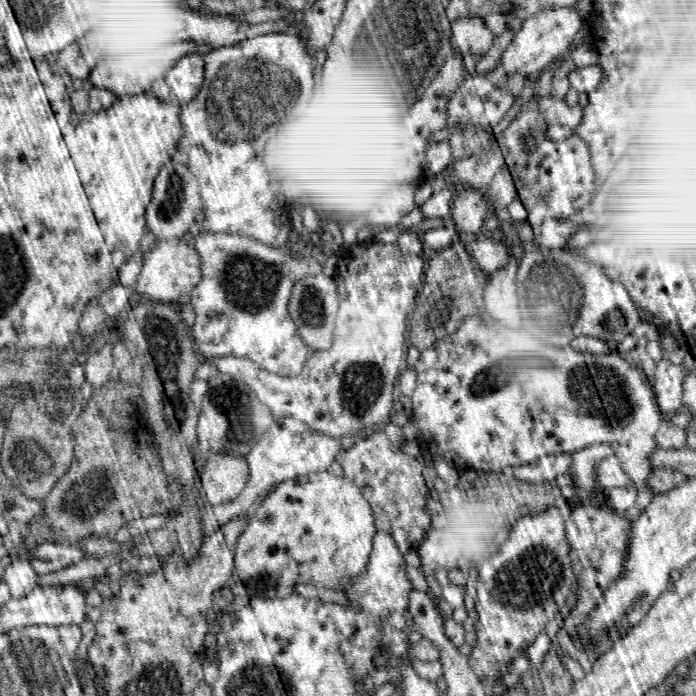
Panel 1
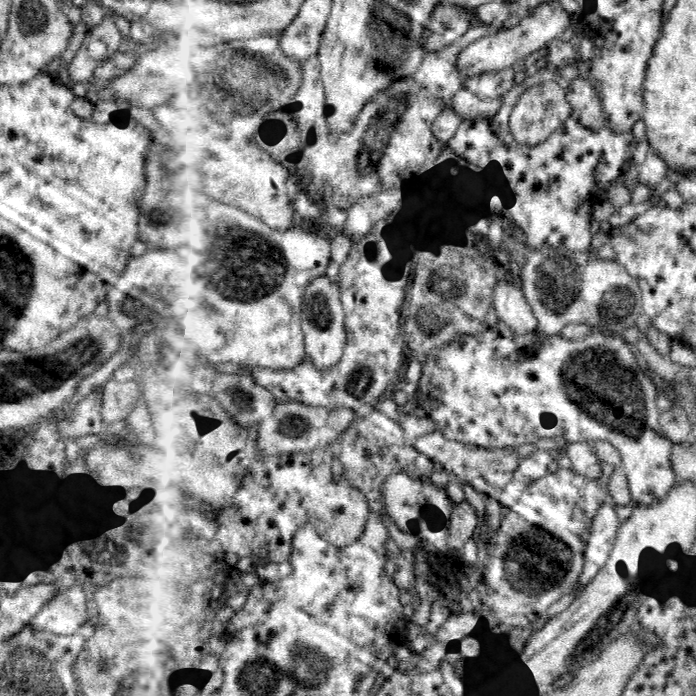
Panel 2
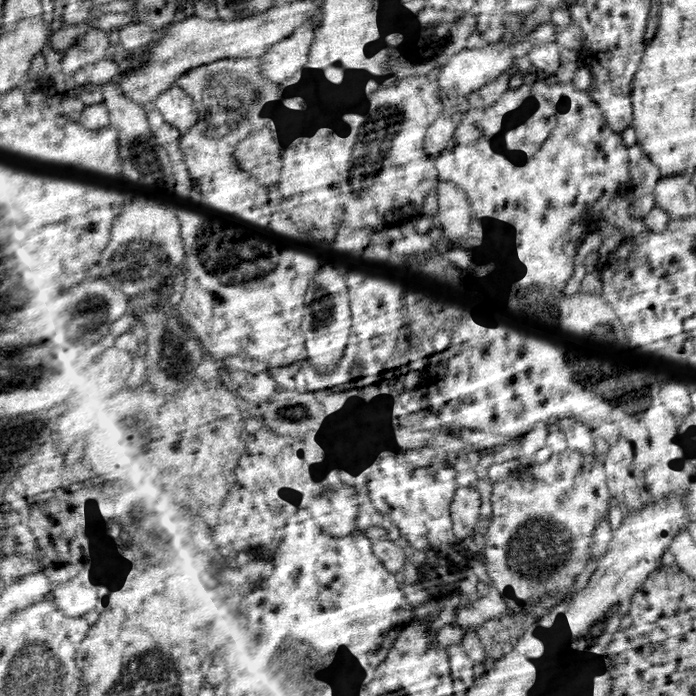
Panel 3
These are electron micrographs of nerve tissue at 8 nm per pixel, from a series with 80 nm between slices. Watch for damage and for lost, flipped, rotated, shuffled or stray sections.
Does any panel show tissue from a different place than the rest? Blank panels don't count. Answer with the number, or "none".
none

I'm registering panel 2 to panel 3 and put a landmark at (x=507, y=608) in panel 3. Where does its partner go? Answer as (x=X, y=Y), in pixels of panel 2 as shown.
(x=508, y=616)

